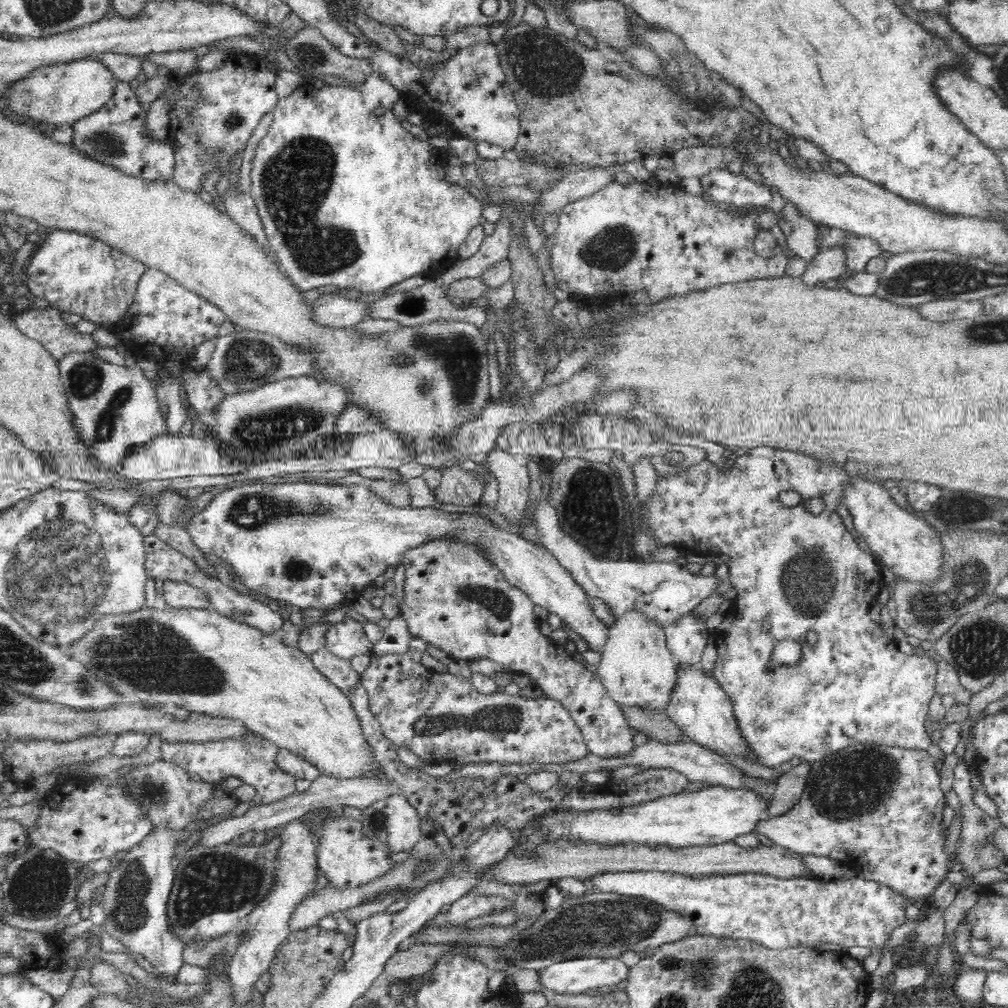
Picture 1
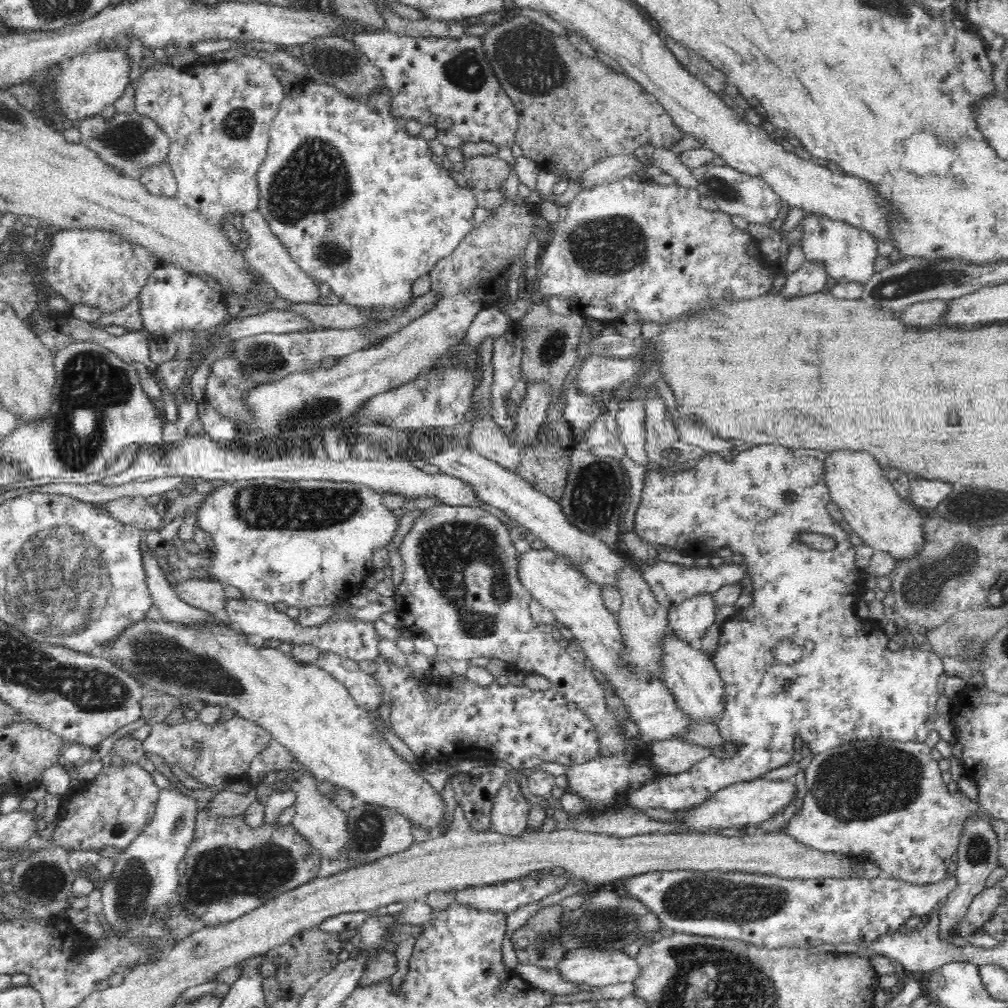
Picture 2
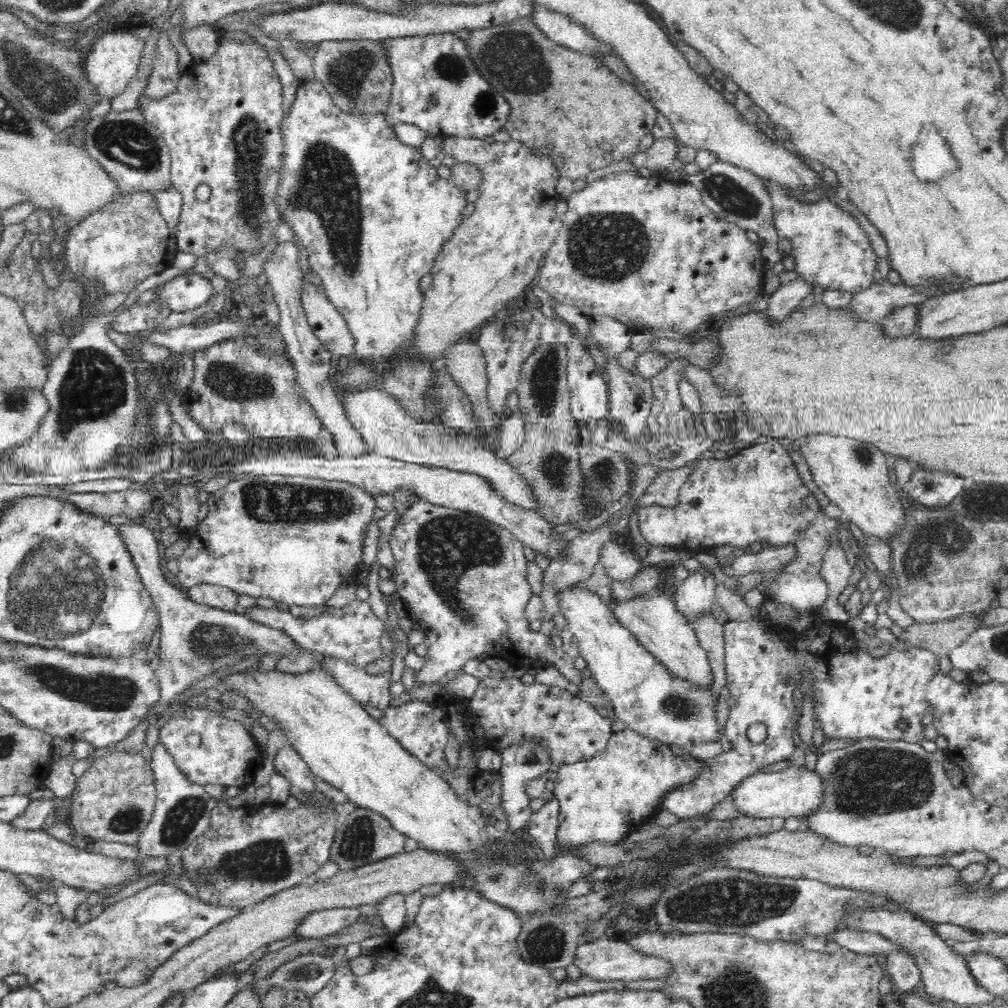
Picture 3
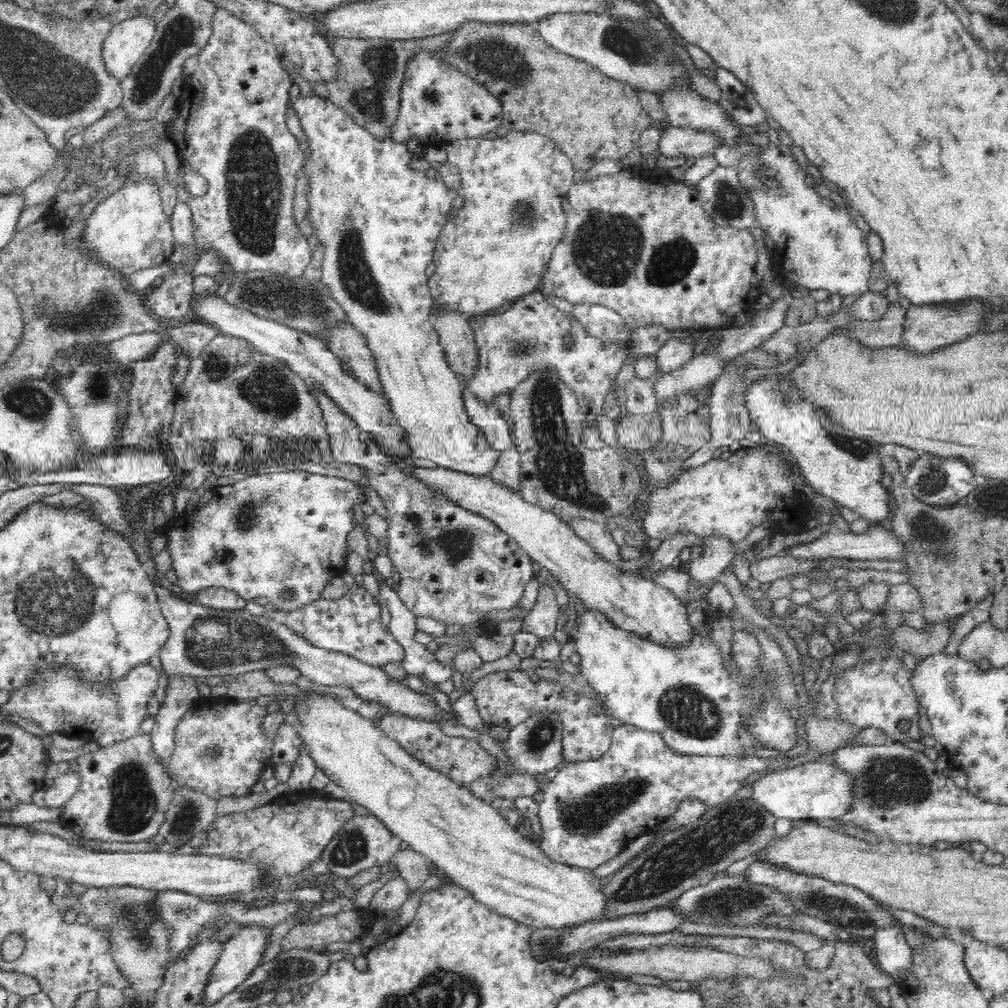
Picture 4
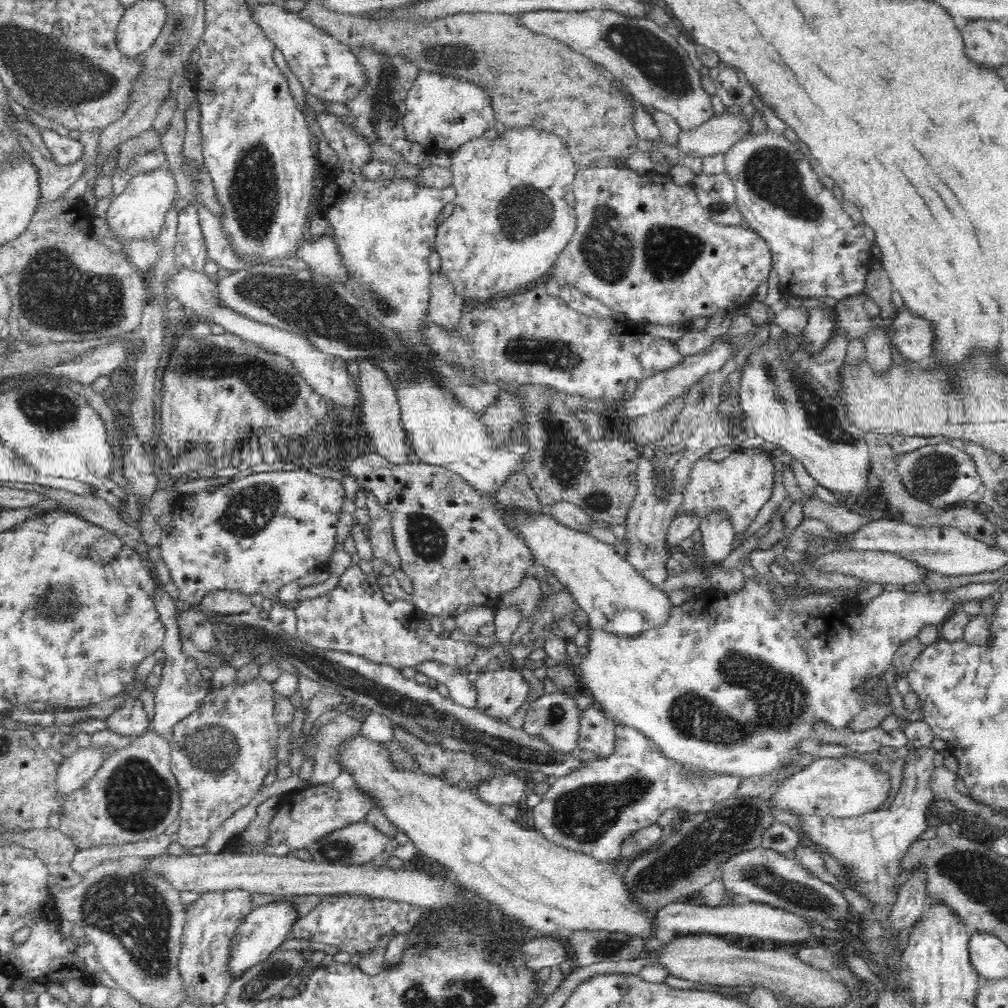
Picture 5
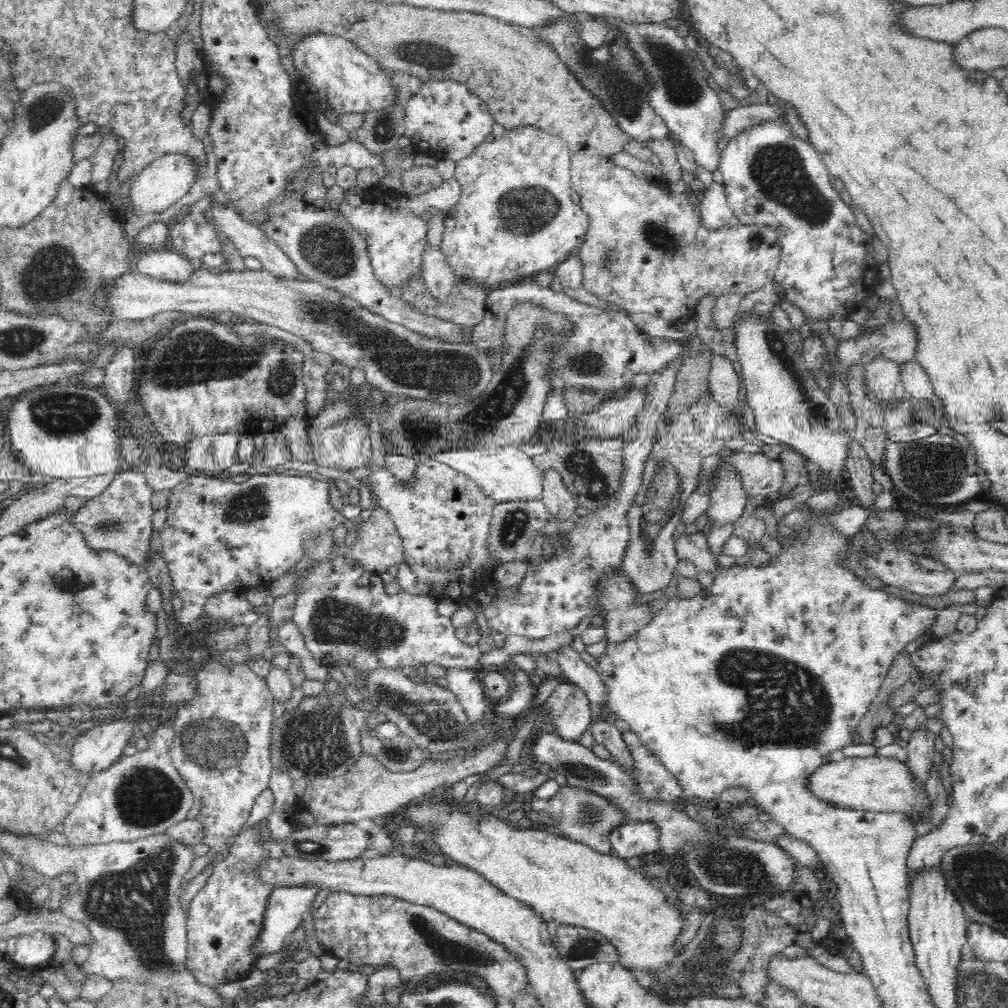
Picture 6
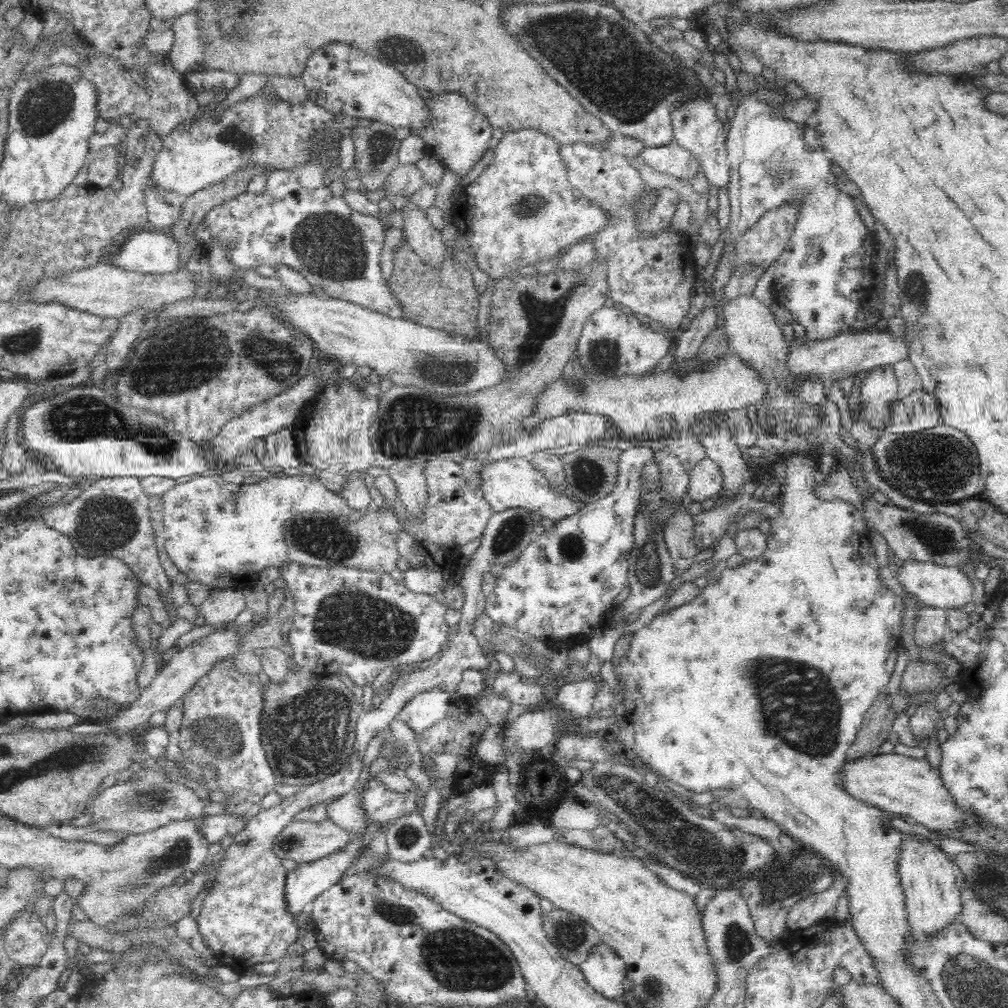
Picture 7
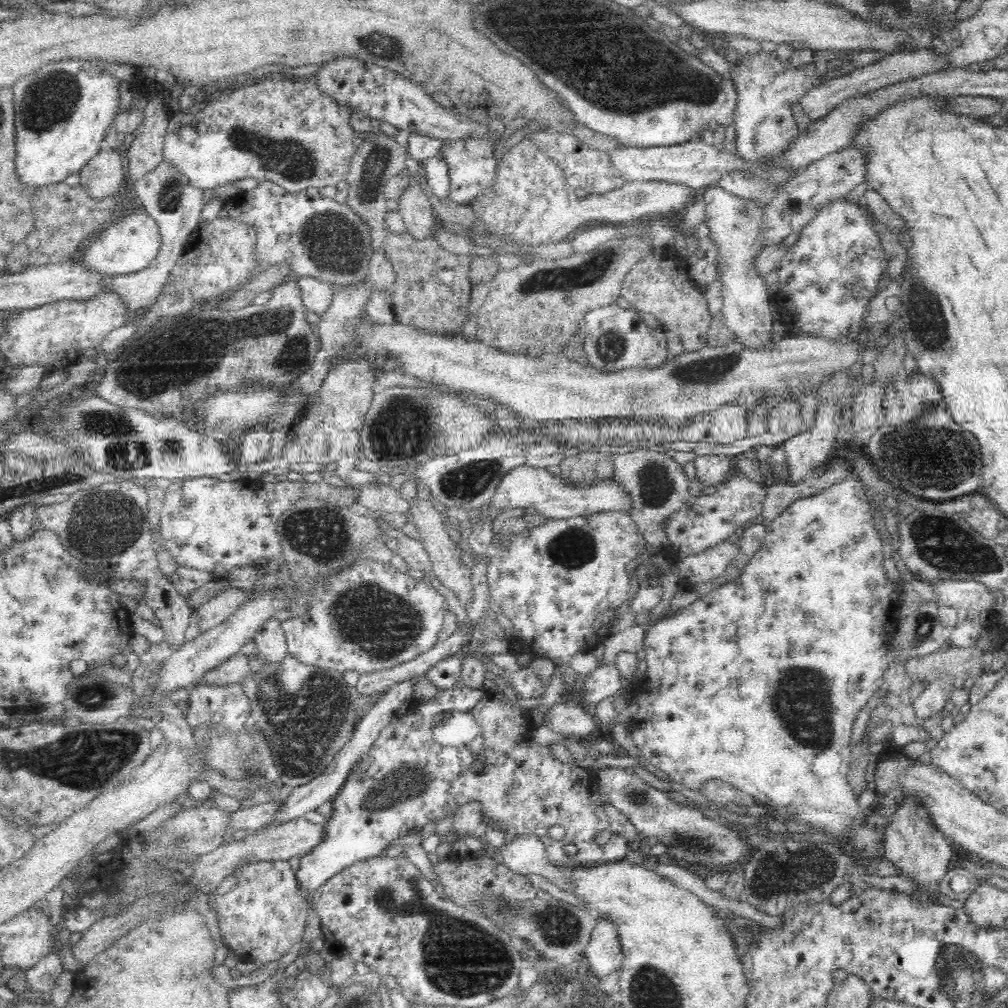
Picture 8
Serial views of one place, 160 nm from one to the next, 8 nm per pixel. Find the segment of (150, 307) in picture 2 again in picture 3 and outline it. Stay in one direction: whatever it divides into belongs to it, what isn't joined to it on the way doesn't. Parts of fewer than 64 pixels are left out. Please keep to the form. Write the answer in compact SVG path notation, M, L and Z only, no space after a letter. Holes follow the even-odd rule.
M200 274L178 276L156 290L156 299L165 302L173 312L196 310L212 298L214 288L211 281Z

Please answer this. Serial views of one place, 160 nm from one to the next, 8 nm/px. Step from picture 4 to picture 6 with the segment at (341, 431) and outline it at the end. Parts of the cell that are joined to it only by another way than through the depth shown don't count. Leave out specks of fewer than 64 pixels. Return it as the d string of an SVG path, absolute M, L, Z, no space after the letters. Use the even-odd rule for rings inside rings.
M438 460L421 461L414 476L416 482L408 488L396 480L384 466L374 463L371 470L371 474L365 481L374 494L375 503L384 507L392 515L398 534L403 540L404 562L416 574L416 588L422 594L432 596L437 601L441 598L454 600L460 597L472 598L487 584L492 584L490 573L488 575L475 574L475 570L486 567L492 571L502 566L502 563L496 565L490 563L490 553L487 549L491 516L497 502L484 494L476 481Z

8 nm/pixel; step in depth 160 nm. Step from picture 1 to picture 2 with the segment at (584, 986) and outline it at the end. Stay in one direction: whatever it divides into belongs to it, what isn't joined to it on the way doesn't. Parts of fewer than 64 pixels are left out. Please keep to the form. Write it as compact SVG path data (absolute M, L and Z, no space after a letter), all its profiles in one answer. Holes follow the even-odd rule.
M580 947L569 950L558 964L558 972L574 984L603 988L618 982L634 982L642 976L638 961L624 949Z

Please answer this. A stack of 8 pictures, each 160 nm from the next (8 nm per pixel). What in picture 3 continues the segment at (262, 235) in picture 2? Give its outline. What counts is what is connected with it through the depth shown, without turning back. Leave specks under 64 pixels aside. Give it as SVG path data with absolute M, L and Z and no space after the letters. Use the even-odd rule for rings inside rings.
M305 282L303 308L312 333L330 355L339 356L342 362L355 358L356 342L347 322L327 296L310 282Z

